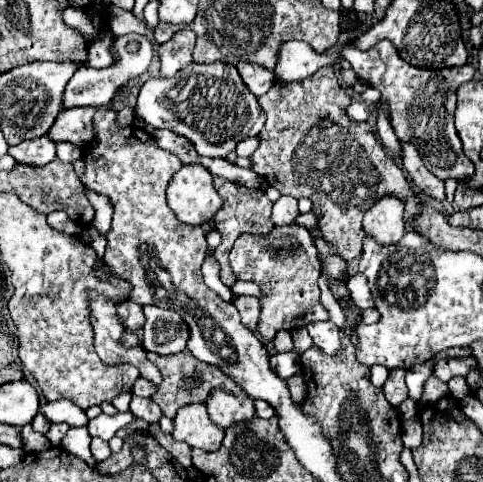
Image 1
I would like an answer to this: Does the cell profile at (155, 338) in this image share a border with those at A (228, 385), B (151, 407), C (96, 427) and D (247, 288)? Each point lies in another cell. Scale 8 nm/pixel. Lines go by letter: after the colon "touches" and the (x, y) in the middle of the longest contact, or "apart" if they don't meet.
A: touches (166, 354)
B: apart
C: apart
D: apart

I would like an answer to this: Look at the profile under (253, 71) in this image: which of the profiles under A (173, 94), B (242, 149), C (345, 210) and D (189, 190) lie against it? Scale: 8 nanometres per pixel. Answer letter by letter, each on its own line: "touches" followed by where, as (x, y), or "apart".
A: touches (244, 83)
B: apart
C: touches (268, 89)
D: apart

